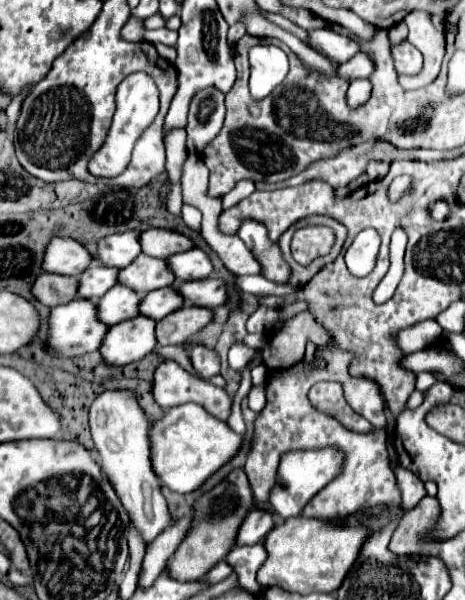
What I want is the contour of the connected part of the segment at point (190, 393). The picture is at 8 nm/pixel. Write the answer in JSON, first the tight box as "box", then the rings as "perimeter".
{"box":[152,360,232,420],"perimeter":[[[164,360],[154,370],[152,392],[154,400],[164,410],[186,402],[196,402],[220,420],[228,420],[232,410],[232,398],[226,390],[220,390],[210,382],[190,376],[174,360]]]}

